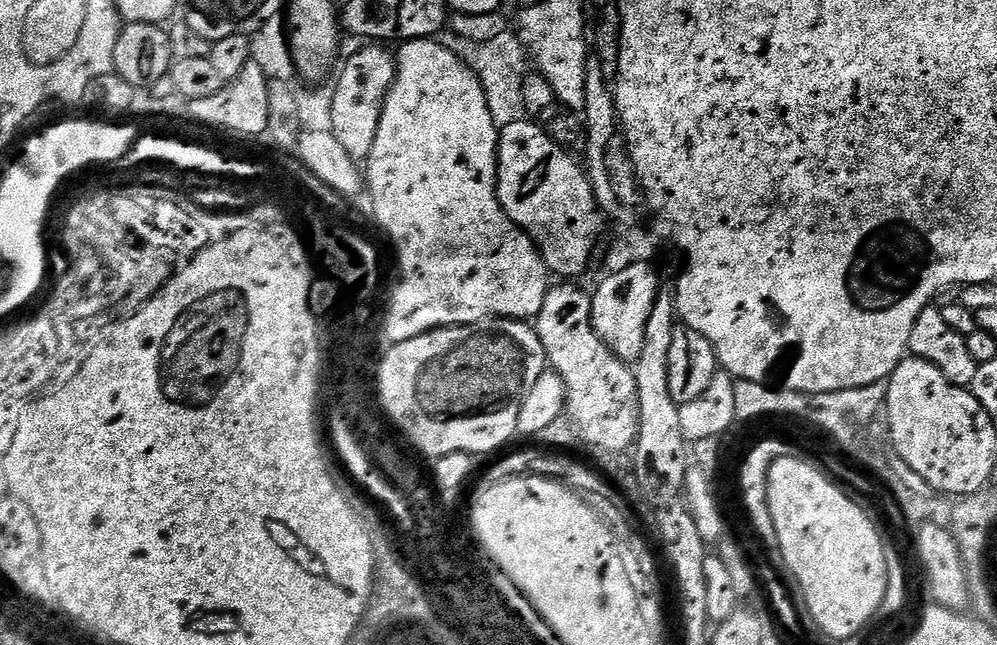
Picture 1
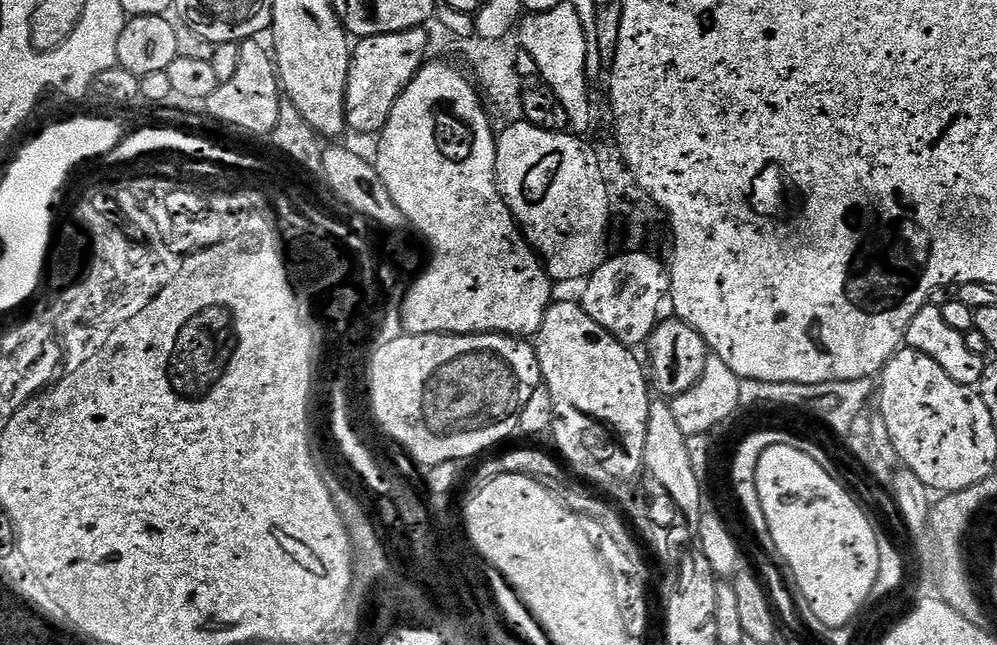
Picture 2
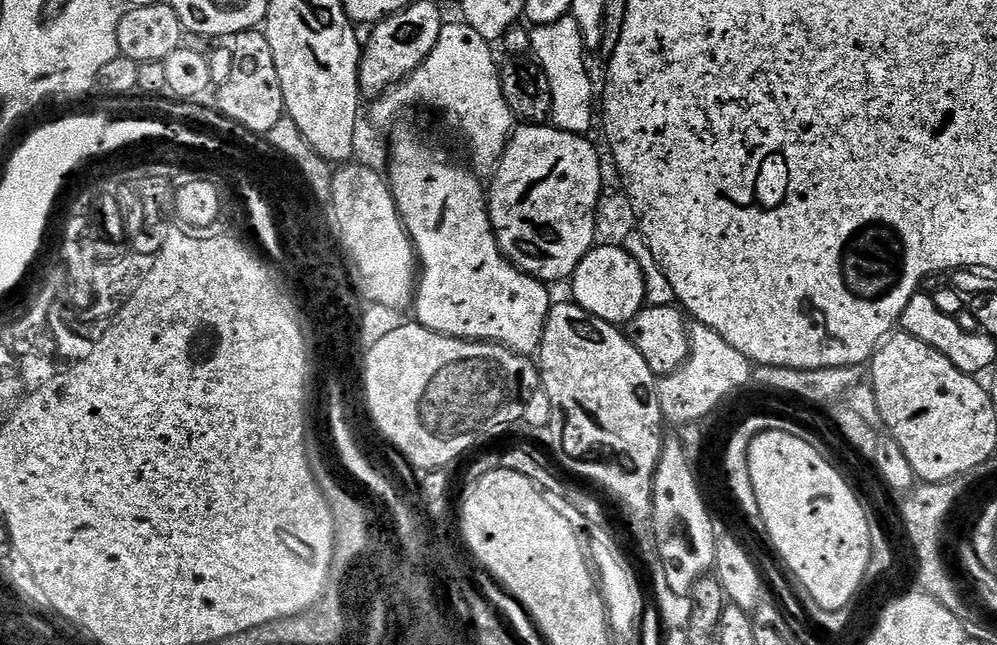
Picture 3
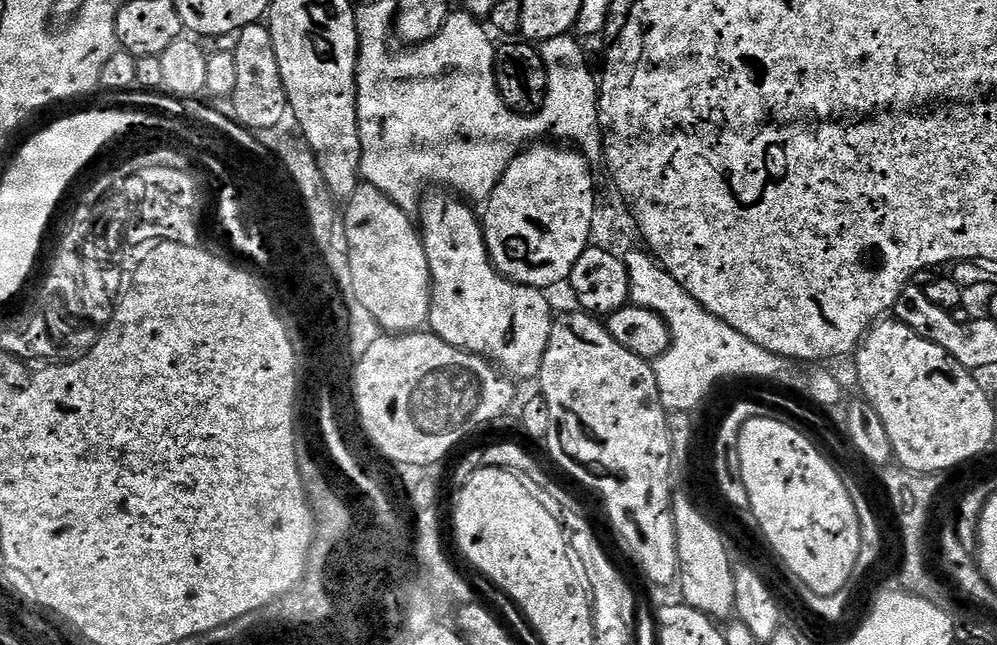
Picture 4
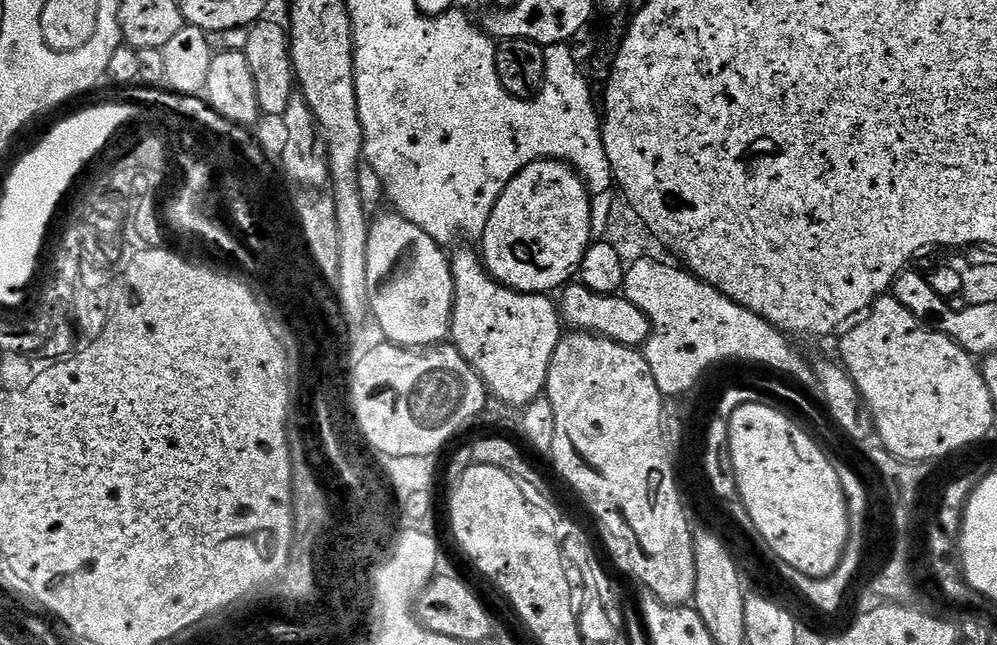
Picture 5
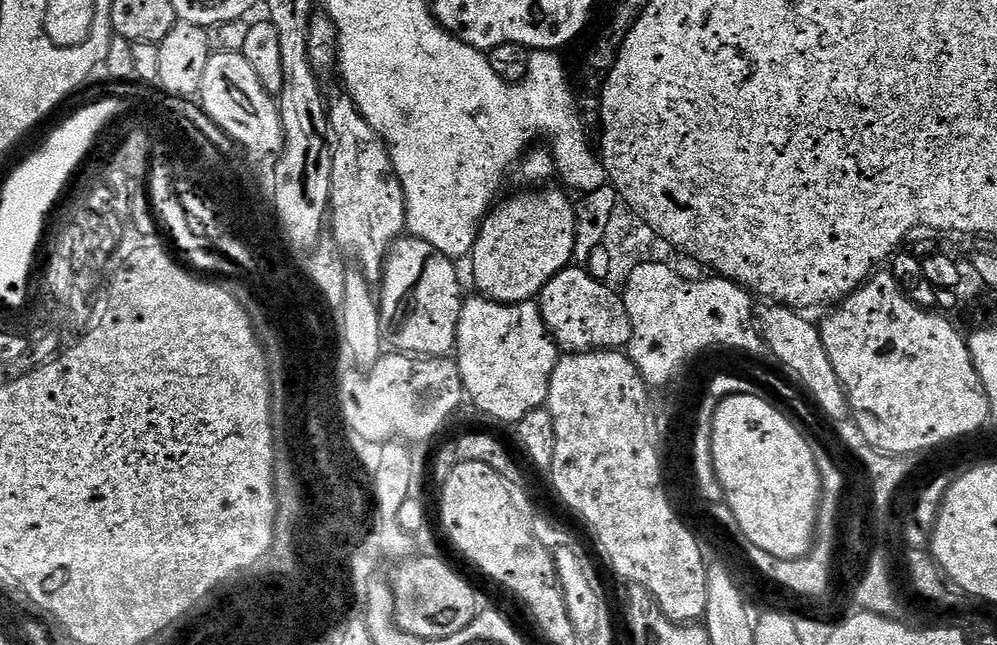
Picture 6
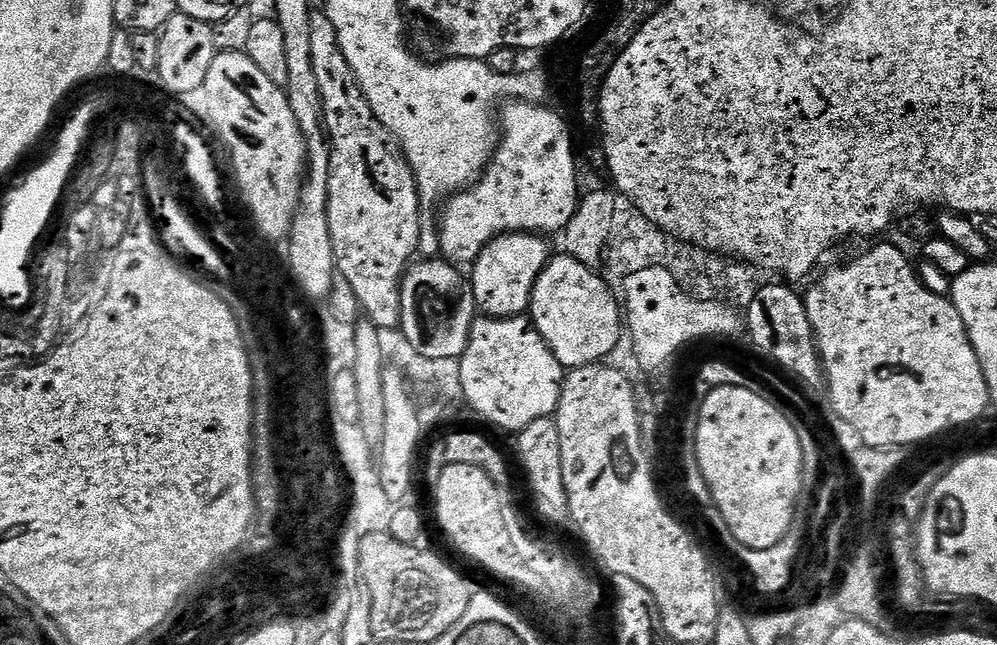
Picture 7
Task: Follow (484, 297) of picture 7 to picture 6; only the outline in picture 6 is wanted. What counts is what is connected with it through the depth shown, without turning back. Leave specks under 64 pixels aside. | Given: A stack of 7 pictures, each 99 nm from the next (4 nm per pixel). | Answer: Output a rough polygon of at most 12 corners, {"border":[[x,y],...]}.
{"border":[[567,191],[520,192],[484,217],[479,295],[527,304],[573,263]]}

